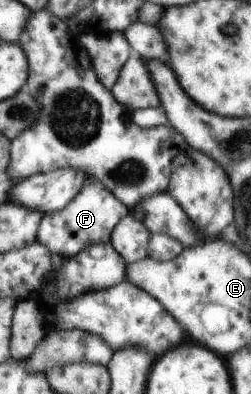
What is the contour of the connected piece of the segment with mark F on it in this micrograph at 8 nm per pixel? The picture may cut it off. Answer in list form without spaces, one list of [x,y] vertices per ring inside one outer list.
[[[87,178],[75,197],[61,210],[43,215],[37,234],[41,242],[55,256],[75,257],[89,244],[109,244],[113,228],[130,211],[99,180]]]

